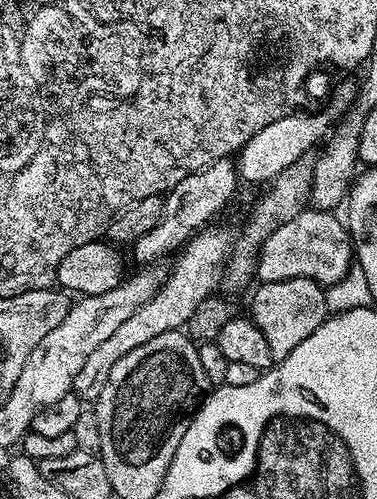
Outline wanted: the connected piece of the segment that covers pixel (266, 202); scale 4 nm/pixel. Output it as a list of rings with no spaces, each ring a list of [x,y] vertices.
[[[311,153],[303,154],[290,168],[286,168],[278,177],[267,183],[264,195],[256,202],[244,231],[235,235],[232,250],[228,254],[228,260],[224,263],[223,289],[247,291],[253,285],[256,278],[256,260],[260,253],[260,245],[275,232],[282,228],[294,216],[298,216],[309,205],[312,196],[312,164],[314,158]]]

